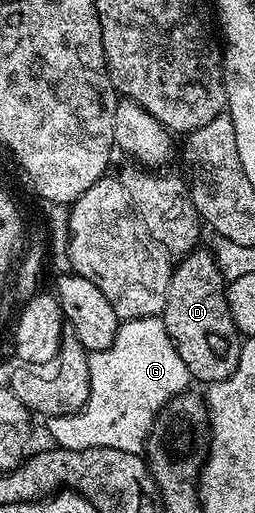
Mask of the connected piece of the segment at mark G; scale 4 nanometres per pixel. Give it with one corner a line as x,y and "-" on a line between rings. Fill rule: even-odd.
161,317
127,318
119,325
112,344
87,355
89,396
76,413
49,415
46,428
66,450
110,447
137,453
151,437
154,419
192,379
180,352
172,344

